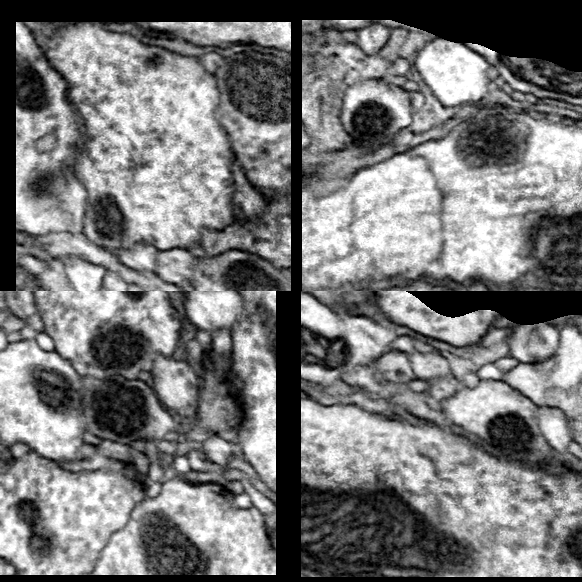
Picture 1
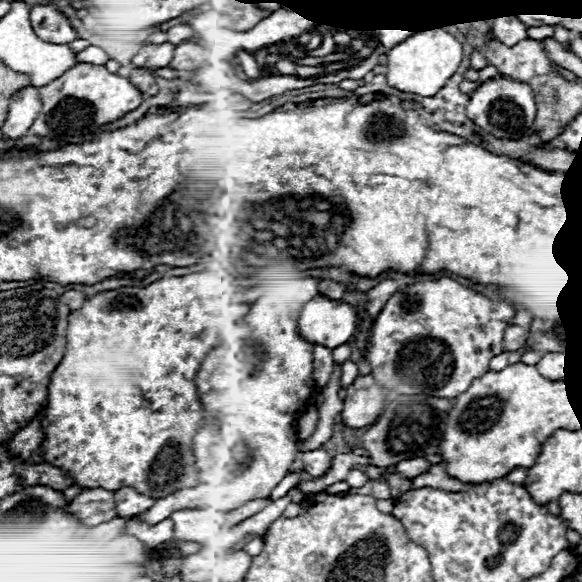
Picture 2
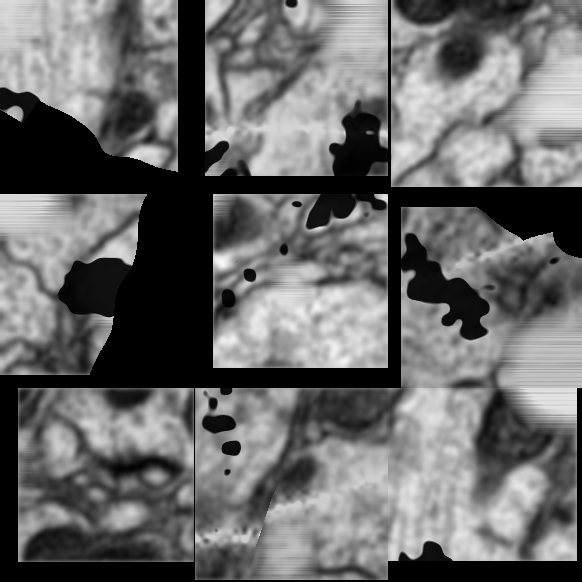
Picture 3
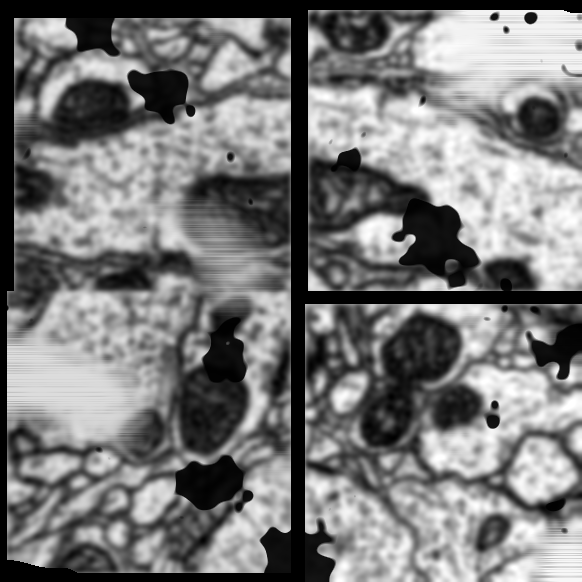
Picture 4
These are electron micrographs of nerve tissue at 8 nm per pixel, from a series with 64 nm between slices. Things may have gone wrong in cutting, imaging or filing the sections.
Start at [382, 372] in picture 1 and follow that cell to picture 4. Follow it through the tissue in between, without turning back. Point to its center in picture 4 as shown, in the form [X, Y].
[198, 54]

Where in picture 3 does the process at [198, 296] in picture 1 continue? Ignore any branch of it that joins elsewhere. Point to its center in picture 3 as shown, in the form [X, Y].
[64, 452]

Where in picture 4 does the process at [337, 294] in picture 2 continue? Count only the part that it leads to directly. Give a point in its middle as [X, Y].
[336, 278]

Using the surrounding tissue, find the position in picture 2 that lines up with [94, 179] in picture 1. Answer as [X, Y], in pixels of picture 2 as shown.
[187, 423]

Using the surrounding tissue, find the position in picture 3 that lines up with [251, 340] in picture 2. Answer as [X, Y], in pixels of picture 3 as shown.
[99, 394]

